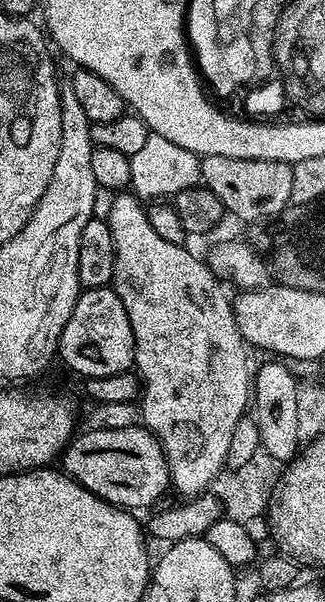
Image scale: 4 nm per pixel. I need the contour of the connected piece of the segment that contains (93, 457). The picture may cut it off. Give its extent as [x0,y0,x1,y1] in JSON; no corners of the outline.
[61,423,171,511]

